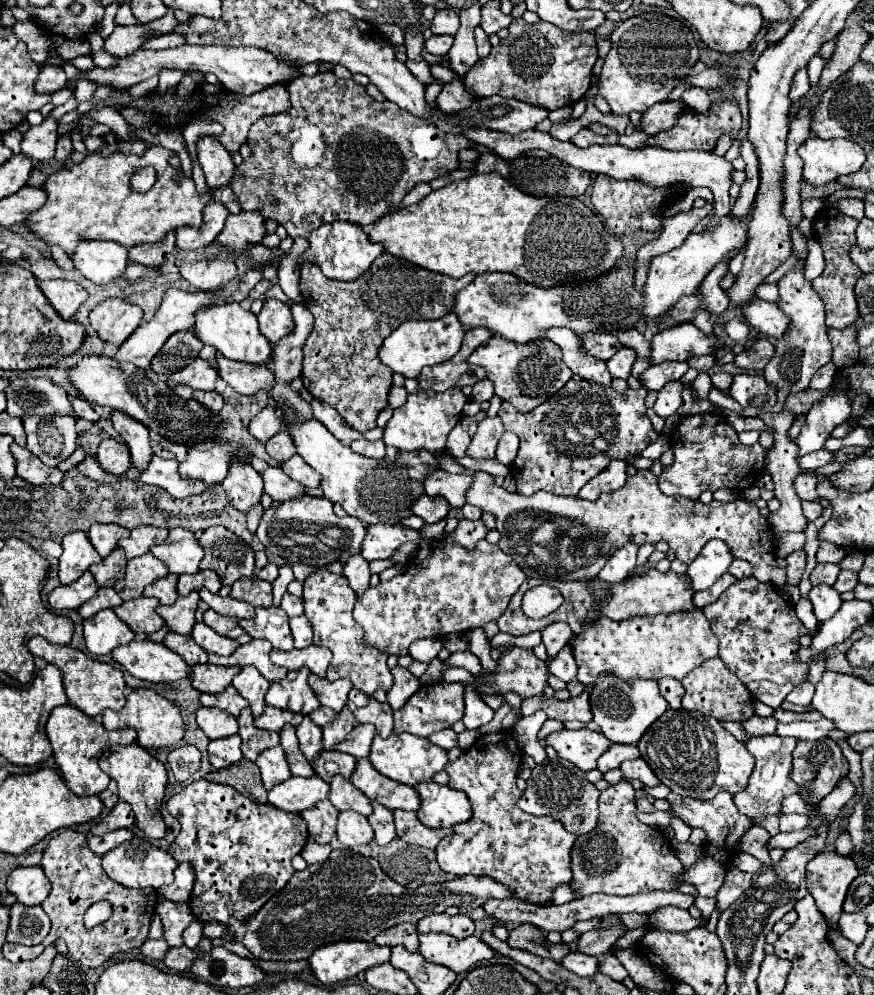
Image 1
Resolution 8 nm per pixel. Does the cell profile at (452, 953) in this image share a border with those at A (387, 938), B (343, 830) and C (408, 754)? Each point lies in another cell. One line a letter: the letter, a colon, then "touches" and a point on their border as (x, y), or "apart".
A: touches (418, 941)
B: apart
C: apart

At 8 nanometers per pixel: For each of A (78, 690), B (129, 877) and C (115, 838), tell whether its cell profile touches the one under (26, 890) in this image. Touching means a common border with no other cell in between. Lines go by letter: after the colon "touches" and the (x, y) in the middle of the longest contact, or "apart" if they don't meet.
A: apart
B: apart
C: apart

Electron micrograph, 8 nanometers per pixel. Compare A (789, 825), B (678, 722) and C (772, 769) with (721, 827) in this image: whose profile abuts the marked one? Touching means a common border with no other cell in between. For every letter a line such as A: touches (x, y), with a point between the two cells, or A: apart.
A: apart
B: touches (700, 798)
C: touches (739, 811)

